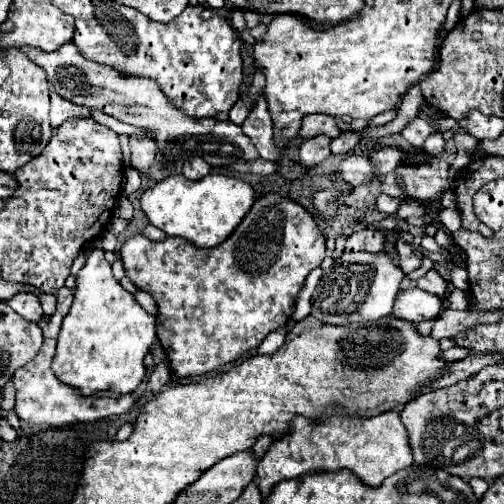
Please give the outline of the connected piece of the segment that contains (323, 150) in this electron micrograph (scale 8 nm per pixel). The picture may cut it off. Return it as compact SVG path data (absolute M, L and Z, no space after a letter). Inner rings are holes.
M321 134L321 136L315 136L315 138L309 138L301 144L299 148L299 164L305 166L305 168L313 168L317 166L319 162L323 162L325 158L329 158L331 154L331 138Z

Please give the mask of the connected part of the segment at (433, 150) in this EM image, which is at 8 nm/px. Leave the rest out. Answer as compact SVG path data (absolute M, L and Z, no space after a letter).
M441 134L429 136L429 138L425 140L425 144L423 144L423 151L427 156L439 156L439 154L443 152L443 148L445 148L445 142L443 142Z

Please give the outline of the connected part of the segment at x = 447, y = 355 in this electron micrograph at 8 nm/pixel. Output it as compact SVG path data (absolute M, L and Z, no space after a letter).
M455 346L448 350L443 351L441 353L441 358L447 360L448 362L454 362L457 360L462 360L463 358L469 356L469 354L471 354L471 350Z

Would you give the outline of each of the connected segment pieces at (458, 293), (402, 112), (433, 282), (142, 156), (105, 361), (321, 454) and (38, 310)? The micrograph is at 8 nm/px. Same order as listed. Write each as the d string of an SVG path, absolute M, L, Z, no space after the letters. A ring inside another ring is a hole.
M455 288L449 296L450 306L452 310L465 310L468 306L466 293L458 288Z
M419 86L417 88L411 88L405 96L403 96L403 102L399 106L399 114L393 122L381 126L381 128L373 128L373 130L367 130L367 132L361 132L363 136L369 136L369 138L379 138L379 136L387 136L387 134L395 134L395 132L401 132L413 118L419 116L421 112L421 106L425 104L423 96L421 96L421 90Z
M429 270L425 276L421 276L421 278L417 280L417 286L419 286L421 290L429 292L429 294L435 294L435 296L443 296L443 294L445 294L445 288L447 288L445 280L439 276L437 270Z
M131 136L131 164L141 174L147 174L157 160L157 144L145 136Z
M95 242L91 248L93 252L85 268L77 274L75 300L57 338L53 372L61 376L65 384L73 384L87 396L101 390L127 394L133 392L147 374L143 360L157 342L155 316L147 314L137 298L113 278L111 264L105 260L99 244Z
M341 406L327 408L321 420L309 420L305 416L293 416L289 432L269 446L265 456L257 464L255 484L261 496L267 498L271 488L287 478L297 478L311 470L353 470L365 484L379 486L385 478L401 468L413 464L413 452L409 446L409 434L403 428L397 410L383 412L379 416L349 416Z
M21 292L21 294L13 296L7 304L9 304L13 310L17 310L17 314L25 316L25 318L31 320L31 322L39 322L39 320L43 318L41 302L39 302L39 298L33 296L33 294L25 294L25 292Z

